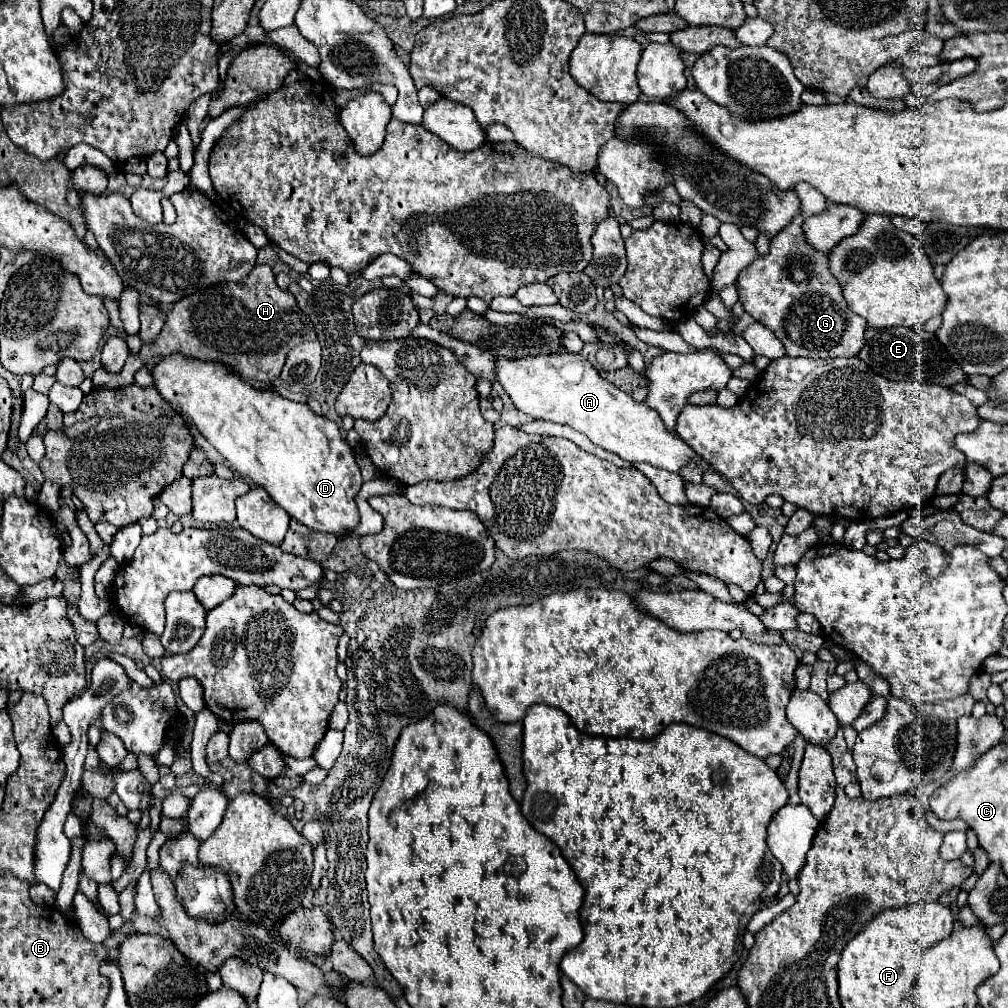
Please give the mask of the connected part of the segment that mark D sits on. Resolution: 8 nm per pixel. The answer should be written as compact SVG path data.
M169 355L153 369L155 387L161 397L175 409L179 409L205 437L207 441L239 471L243 477L259 483L271 499L281 505L293 519L307 525L313 531L333 533L345 537L359 525L357 493L363 485L359 467L351 447L341 437L337 423L313 413L307 405L289 401L271 391L259 391L245 381L233 377L221 363L195 361L183 355Z

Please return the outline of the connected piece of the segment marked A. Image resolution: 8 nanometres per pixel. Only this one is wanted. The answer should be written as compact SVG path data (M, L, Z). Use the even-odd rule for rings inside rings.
M567 353L567 355L537 355L537 357L523 357L523 359L497 357L497 381L507 391L507 395L511 397L511 401L515 403L515 407L521 413L525 413L533 419L545 419L545 421L569 425L575 431L585 433L595 445L603 447L605 451L617 453L625 461L633 461L633 463L641 461L641 463L649 463L655 467L663 467L673 473L679 473L685 465L691 465L691 463L697 465L697 469L701 473L711 469L709 463L703 461L681 437L677 437L675 433L671 433L665 427L659 413L655 413L653 409L647 409L643 403L633 401L625 391L621 391L615 385L611 385L609 381L601 379L597 369L581 355L571 355L571 353Z

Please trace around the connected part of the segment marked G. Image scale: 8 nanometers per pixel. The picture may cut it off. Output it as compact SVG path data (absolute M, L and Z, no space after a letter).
M803 181L795 185L795 191L801 199L801 215L797 215L787 229L773 237L771 249L765 257L753 261L741 271L737 279L739 299L755 321L767 325L775 333L775 337L783 343L787 357L853 357L863 349L867 323L863 317L847 309L839 283L827 269L827 255L815 253L815 249L803 241L801 231L805 217L821 213L827 207L827 199Z

